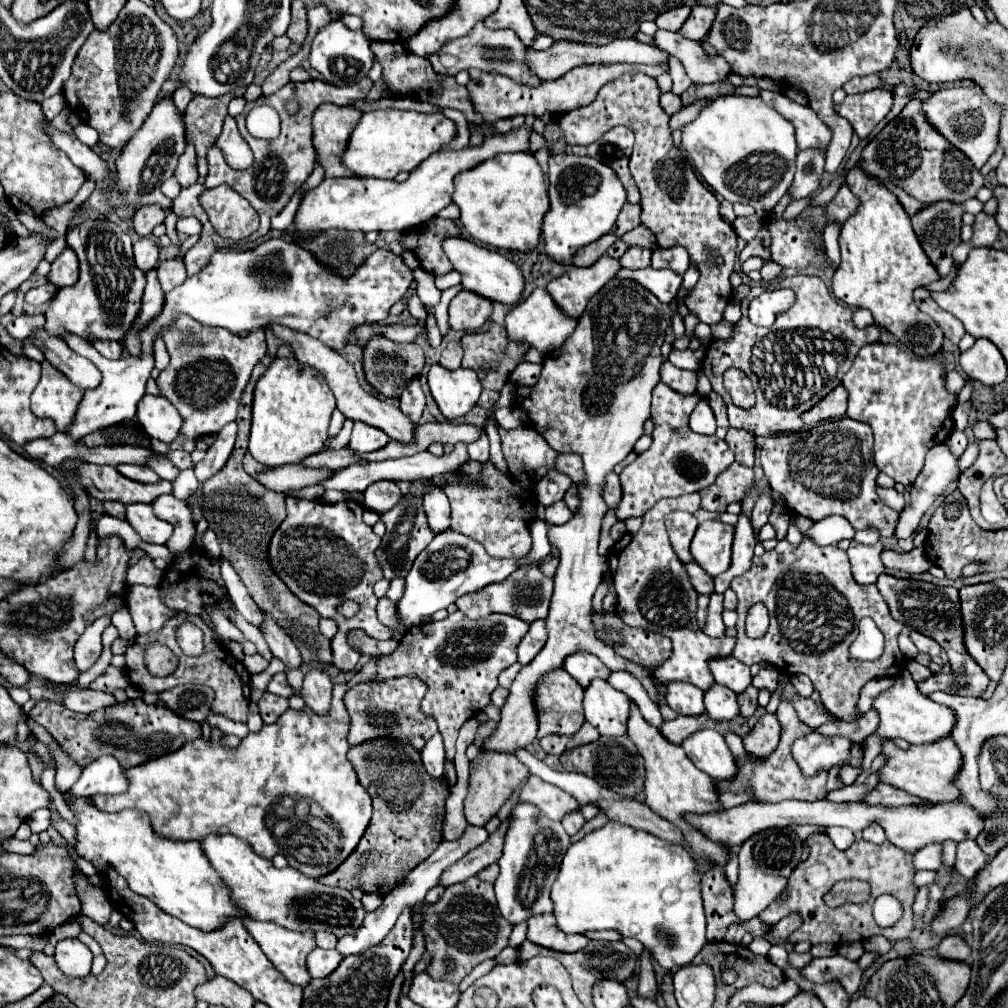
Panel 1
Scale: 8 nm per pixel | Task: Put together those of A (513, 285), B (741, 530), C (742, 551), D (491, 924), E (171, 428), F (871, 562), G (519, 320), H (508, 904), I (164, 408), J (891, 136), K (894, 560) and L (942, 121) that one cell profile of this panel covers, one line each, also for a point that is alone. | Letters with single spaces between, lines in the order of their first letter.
A
B C
D
E I
F
G
H
J
K
L

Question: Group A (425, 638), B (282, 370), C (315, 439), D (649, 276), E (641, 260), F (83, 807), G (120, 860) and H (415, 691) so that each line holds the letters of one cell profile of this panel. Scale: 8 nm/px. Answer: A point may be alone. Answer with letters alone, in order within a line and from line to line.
A
B C
D
E
F G
H

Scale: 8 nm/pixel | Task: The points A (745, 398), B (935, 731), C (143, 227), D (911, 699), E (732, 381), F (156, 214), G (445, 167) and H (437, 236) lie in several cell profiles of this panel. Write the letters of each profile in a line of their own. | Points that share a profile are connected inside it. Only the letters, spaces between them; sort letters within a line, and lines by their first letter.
A E
B D
C F
G
H

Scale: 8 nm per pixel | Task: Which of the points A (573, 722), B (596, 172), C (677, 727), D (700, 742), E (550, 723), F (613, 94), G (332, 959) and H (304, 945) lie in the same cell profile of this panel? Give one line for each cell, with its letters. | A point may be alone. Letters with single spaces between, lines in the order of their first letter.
A E
B
C
D
F
G
H

